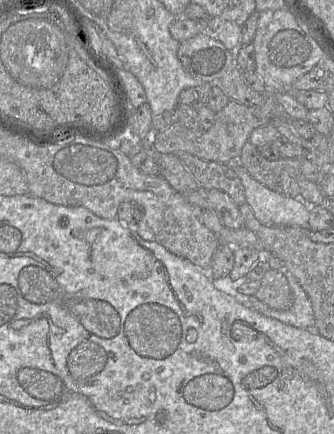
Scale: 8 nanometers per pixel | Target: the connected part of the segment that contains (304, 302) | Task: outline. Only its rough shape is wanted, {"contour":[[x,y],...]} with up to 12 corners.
{"contour":[[281,271],[293,293],[287,310],[270,309],[270,316],[306,329],[315,326],[312,303],[298,280]]}

